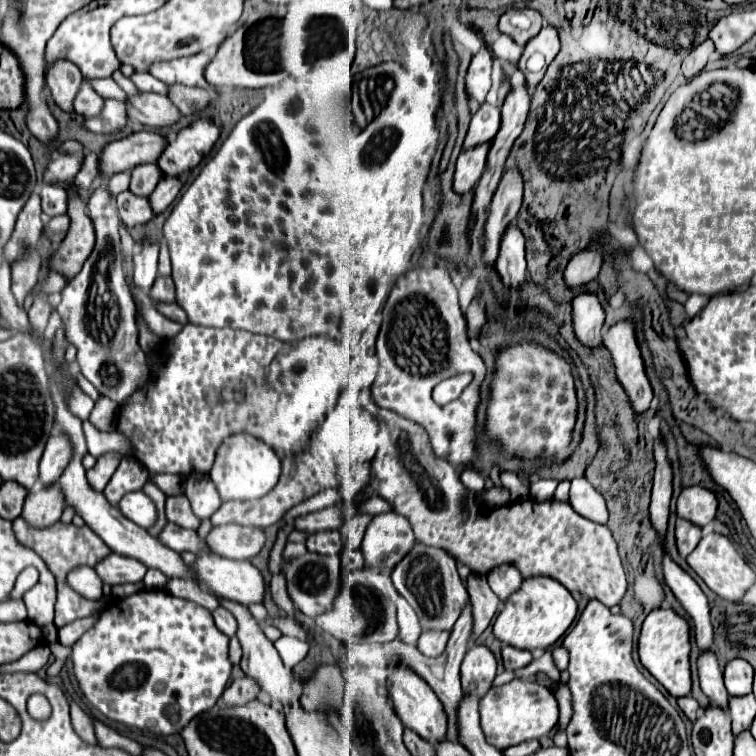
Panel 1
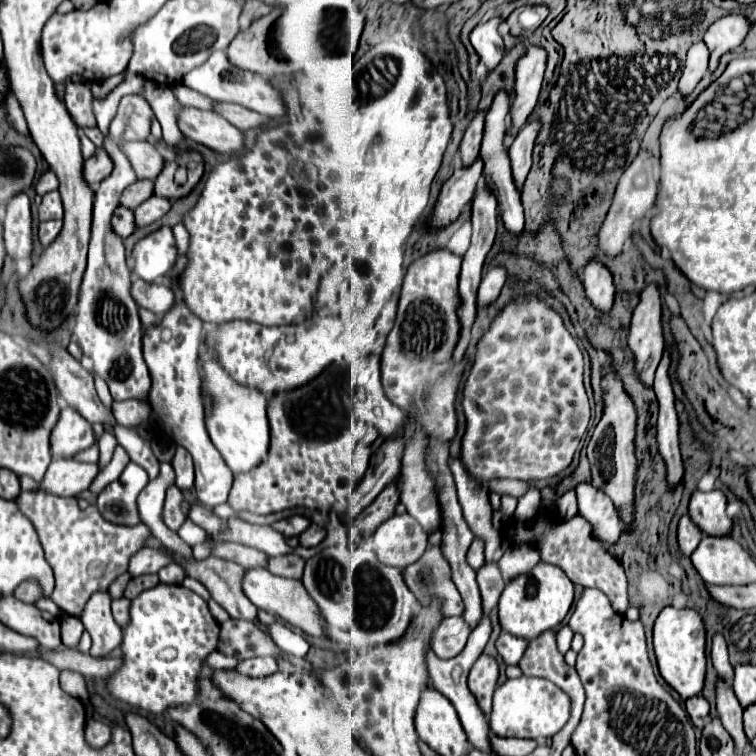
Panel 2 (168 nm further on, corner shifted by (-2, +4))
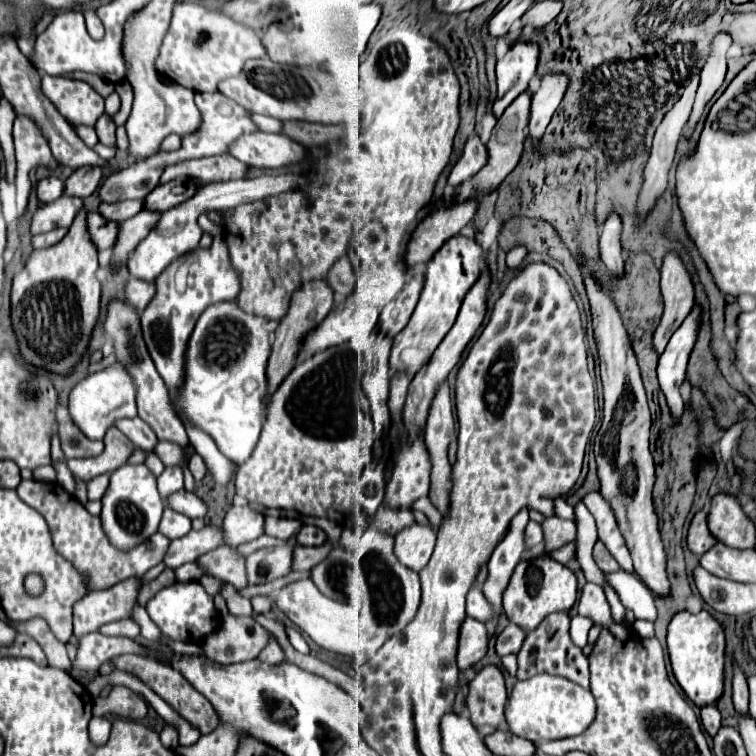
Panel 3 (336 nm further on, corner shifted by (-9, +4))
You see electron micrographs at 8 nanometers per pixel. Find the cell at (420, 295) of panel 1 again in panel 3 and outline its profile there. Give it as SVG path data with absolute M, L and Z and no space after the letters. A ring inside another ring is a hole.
M464 234L452 236L430 260L426 268L424 288L420 294L420 300L416 304L416 310L408 322L408 326L394 338L392 354L390 354L390 370L392 372L406 372L408 376L414 376L428 360L432 358L432 352L438 348L440 340L444 340L446 332L456 322L460 304L468 288L478 280L480 268L482 268L482 248L474 242L474 238L468 238Z

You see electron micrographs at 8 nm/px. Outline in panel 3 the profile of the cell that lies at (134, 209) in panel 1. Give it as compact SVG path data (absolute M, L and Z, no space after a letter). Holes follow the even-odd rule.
M90 212L88 214L88 232L90 232L96 248L112 248L116 244L120 224L116 224L114 220L104 220L104 216L100 216L100 212Z

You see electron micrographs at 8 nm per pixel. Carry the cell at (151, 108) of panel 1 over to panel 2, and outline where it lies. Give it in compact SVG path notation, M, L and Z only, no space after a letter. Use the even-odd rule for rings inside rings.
M185 108L179 116L179 124L187 138L211 148L217 154L235 154L245 148L245 132L215 112Z

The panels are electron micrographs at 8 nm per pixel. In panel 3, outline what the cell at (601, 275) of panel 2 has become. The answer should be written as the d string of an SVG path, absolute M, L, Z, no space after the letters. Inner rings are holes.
M610 214L602 226L600 234L600 260L610 270L612 276L624 274L624 258L620 248L620 230L622 222L618 214Z

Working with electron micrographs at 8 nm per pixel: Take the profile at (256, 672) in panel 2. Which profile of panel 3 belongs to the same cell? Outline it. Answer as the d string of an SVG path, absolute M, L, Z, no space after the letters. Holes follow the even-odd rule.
M272 642L268 648L264 648L264 652L260 652L258 660L266 662L266 664L280 664L280 662L284 662L284 652L280 650L278 642Z

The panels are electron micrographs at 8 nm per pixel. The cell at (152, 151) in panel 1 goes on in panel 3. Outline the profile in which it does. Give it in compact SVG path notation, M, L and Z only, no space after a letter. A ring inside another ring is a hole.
M84 166L84 168L76 168L72 172L72 176L66 180L66 188L64 194L68 196L78 196L78 198L86 198L90 196L94 190L98 190L100 182L102 182L102 168L100 166Z

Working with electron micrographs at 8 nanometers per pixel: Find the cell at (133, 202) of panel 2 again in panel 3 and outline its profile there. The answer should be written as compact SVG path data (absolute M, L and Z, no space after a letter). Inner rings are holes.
M120 200L116 204L100 204L100 214L114 222L124 222L144 208L144 200Z

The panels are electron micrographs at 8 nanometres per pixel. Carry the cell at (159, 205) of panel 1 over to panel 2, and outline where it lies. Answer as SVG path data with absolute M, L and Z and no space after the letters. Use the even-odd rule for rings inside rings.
M151 196L149 200L145 200L133 214L135 214L135 226L137 228L143 228L143 226L149 226L153 222L157 222L159 218L163 218L171 208L171 202L165 200L165 198L157 198L157 196Z

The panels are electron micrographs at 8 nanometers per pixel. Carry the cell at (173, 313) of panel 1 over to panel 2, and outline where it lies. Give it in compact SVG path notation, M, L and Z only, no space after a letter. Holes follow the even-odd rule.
M135 280L131 286L131 296L139 308L151 310L157 316L163 316L175 304L175 294L169 286L149 284L145 280Z

